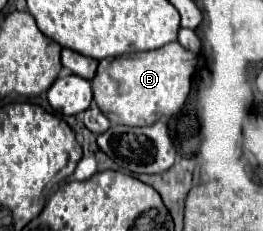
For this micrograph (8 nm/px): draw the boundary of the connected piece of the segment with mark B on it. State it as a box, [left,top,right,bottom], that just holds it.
[92,43,196,127]

